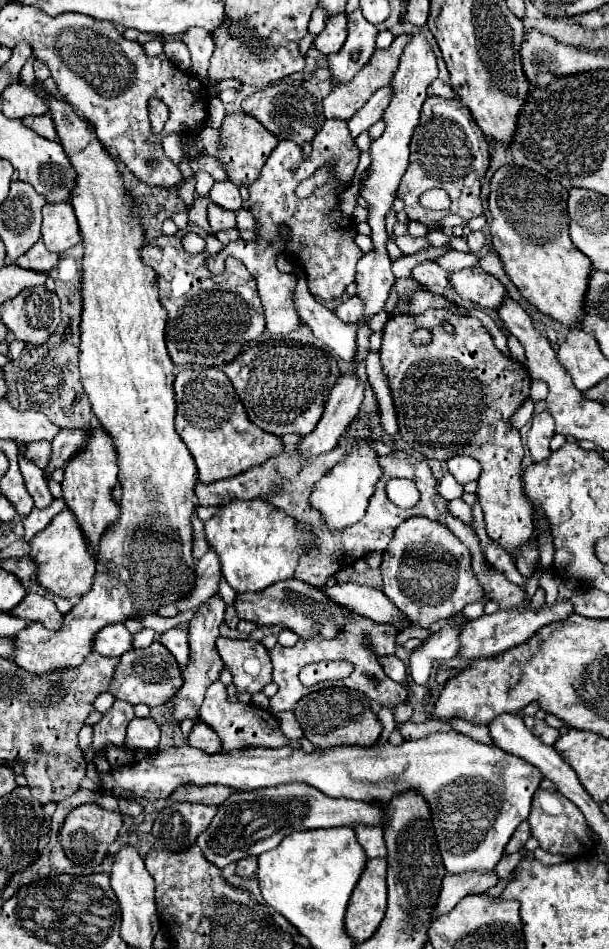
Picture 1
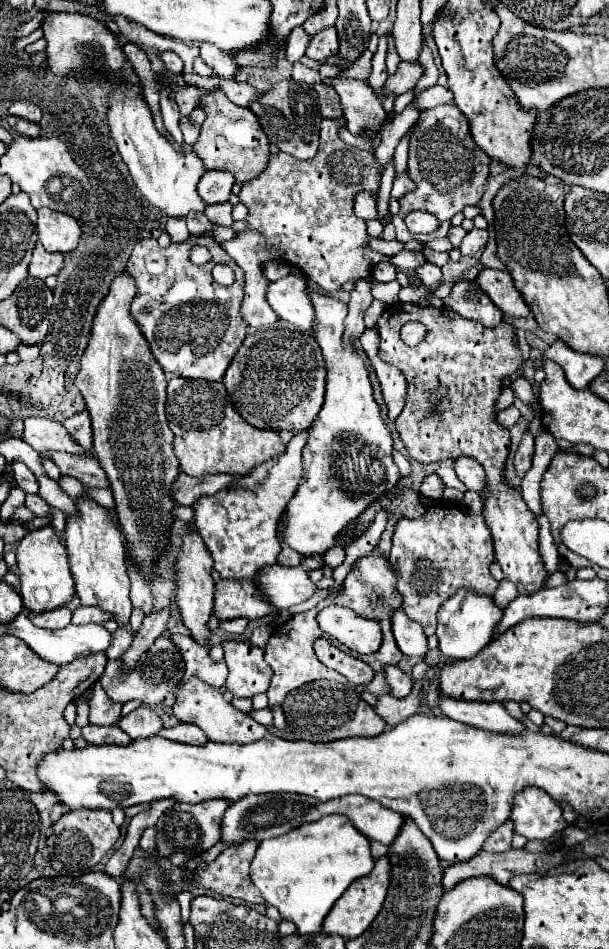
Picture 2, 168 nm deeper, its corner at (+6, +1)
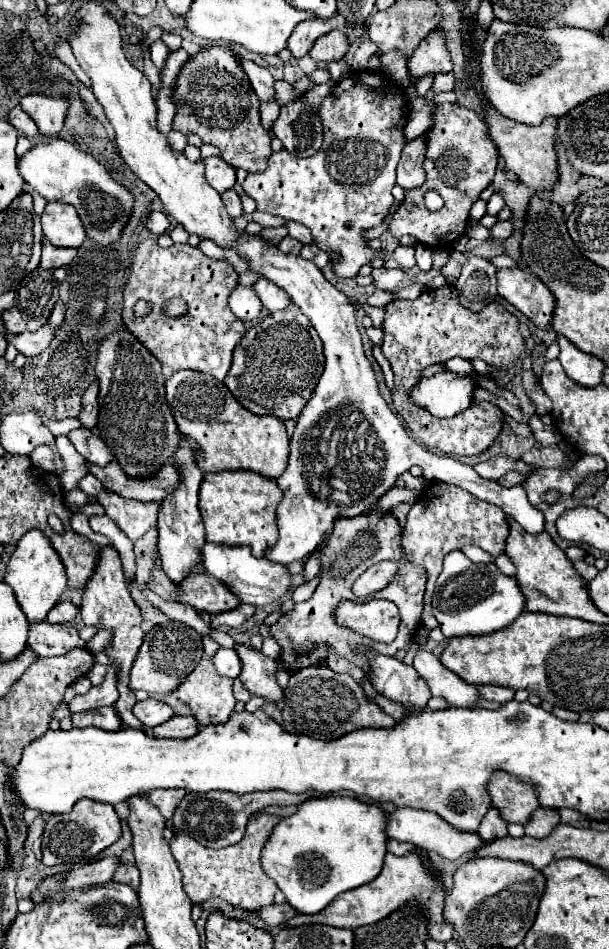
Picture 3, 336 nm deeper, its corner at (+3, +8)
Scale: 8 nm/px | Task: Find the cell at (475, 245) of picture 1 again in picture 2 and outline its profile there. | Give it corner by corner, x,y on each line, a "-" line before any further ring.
473,228
471,232
467,232
467,236
463,238
463,242
461,242
461,246
459,246
459,250
461,250
461,254
475,254
477,250
481,250
483,246
485,246
485,242
487,242
487,230
477,230
477,228

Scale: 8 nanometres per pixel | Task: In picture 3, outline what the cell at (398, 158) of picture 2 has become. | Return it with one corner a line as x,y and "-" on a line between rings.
450,71
450,73
440,73
440,75
436,75
436,79
434,79
434,87
428,91
428,95
426,95
426,101
430,103
430,105
434,105
434,95
436,93
440,93
440,91
452,91
454,89
454,73

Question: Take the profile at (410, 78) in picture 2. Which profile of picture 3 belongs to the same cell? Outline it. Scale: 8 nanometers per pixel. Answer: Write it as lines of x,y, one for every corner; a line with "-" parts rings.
436,29
422,39
422,43
416,47
414,55
408,59
408,71
412,77
424,77
424,75
452,71
452,59
450,59
448,47
446,47
444,31

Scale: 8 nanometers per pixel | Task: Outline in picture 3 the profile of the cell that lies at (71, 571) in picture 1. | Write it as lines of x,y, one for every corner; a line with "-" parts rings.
36,529
36,531
28,531
16,543
16,551
6,565
6,573
2,581
14,589
16,601
22,607
28,623
40,623
46,619
46,613
56,605
62,591
66,589
66,571
62,567
58,553
52,549
50,541
44,539
44,533

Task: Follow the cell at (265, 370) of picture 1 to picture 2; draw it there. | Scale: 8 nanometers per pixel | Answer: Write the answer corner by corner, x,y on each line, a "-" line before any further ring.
261,328
251,332
243,346
239,348
237,356
229,364
229,370
223,376
223,384
227,388
227,394
233,400
235,410
255,428
283,432
289,430
293,434
305,432
313,418
317,418
323,398
325,398
325,378
327,368
321,354
321,348
315,338
303,334
303,332
291,332
291,330
279,330
279,328

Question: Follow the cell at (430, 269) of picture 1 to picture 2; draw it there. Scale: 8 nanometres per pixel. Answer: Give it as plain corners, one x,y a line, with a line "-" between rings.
423,264
423,266
419,266
417,270
417,276
419,276
419,280
423,282
423,286
427,288
427,290
433,290
439,282
441,282
441,268
439,266
435,266
435,264

